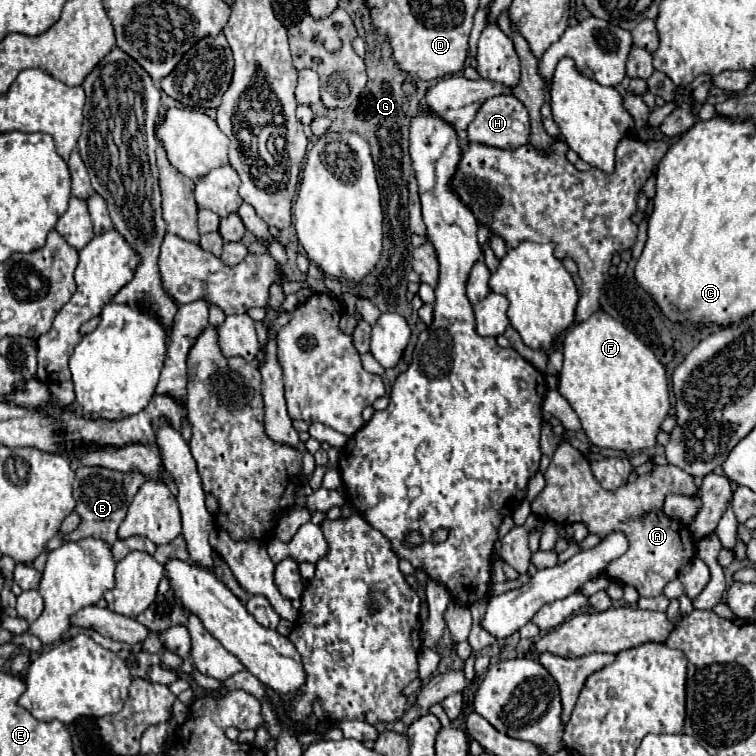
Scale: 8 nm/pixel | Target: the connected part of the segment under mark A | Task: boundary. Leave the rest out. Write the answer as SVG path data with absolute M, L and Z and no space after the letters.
M561 442L545 472L545 482L547 484L543 492L531 504L533 514L557 524L581 522L591 534L597 534L601 540L611 532L623 532L629 540L629 548L623 556L611 560L605 572L615 582L635 586L639 596L661 596L665 584L675 580L679 570L693 560L695 540L691 538L689 528L663 512L663 502L669 494L695 496L699 492L693 476L683 472L681 468L673 464L661 466L653 462L653 470L637 476L635 482L627 482L617 490L605 490L595 480L589 468L589 460L569 442Z

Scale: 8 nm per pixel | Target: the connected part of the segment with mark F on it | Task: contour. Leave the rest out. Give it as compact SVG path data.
M603 310L567 330L557 392L577 412L591 444L621 452L653 448L659 426L671 408L663 364L651 348Z

